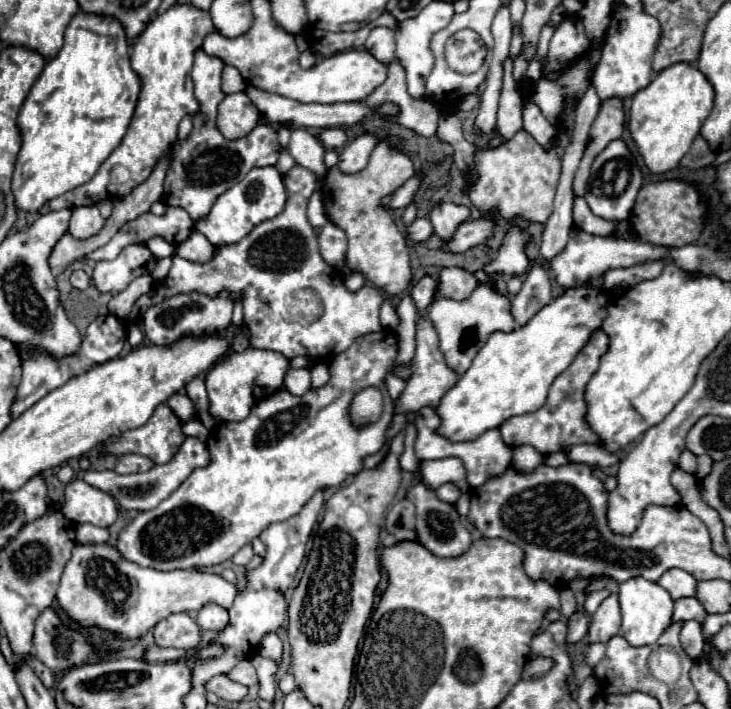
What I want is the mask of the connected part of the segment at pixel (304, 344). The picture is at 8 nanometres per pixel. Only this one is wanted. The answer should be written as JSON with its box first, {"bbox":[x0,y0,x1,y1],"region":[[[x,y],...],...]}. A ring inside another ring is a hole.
{"bbox":[122,165,384,361],"region":[[[294,165],[284,175],[284,187],[288,201],[278,217],[256,225],[240,243],[218,247],[212,263],[192,263],[174,255],[170,273],[158,281],[168,285],[154,285],[134,303],[122,323],[138,323],[150,307],[174,295],[202,293],[206,297],[216,297],[228,291],[234,301],[242,301],[250,345],[254,349],[280,351],[288,359],[306,355],[318,357],[318,361],[330,361],[346,351],[360,335],[380,331],[378,311],[384,301],[380,291],[370,285],[354,293],[348,291],[342,285],[342,275],[320,257],[316,231],[306,217],[308,199],[316,189],[316,175]]]}

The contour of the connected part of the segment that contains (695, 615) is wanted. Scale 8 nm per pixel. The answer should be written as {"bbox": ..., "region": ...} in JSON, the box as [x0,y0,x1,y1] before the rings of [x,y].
{"bbox":[672,597,706,623],"region":[[[688,597],[688,599],[678,599],[676,605],[674,605],[674,615],[672,615],[672,623],[678,623],[678,621],[688,621],[688,619],[694,619],[698,623],[702,623],[706,619],[706,611],[704,607],[700,605],[698,599],[694,597]]]}

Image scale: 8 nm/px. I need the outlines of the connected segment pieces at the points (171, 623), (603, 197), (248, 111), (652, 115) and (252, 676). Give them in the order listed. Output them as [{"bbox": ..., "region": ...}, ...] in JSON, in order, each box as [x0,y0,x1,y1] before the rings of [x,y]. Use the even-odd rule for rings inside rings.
[{"bbox":[154,613,200,651],"region":[[[174,613],[154,627],[158,647],[182,647],[186,651],[200,645],[200,627],[188,613]]]},{"bbox":[586,139,642,221],"region":[[[616,139],[612,141],[592,163],[592,173],[590,173],[590,179],[588,179],[588,185],[586,185],[586,201],[588,201],[588,207],[592,209],[594,215],[606,219],[606,221],[622,221],[622,219],[628,219],[630,213],[632,213],[632,207],[634,207],[634,201],[636,201],[636,195],[640,191],[640,185],[642,185],[642,177],[640,177],[640,171],[636,167],[636,161],[630,153],[630,149],[626,147],[626,143],[622,139]],[[620,167],[626,167],[630,171],[630,179],[628,179],[628,185],[622,193],[616,193],[614,191],[614,177],[616,177],[616,171]]]},{"bbox":[218,93,260,139],"region":[[[232,93],[222,99],[218,105],[218,129],[226,139],[240,139],[256,127],[260,113],[248,95]]]},{"bbox":[628,63,714,175],"region":[[[676,63],[676,65],[660,71],[656,75],[656,79],[646,89],[640,89],[634,95],[632,107],[630,107],[628,127],[630,127],[630,135],[632,135],[632,141],[638,149],[638,153],[642,155],[646,167],[652,173],[660,175],[660,173],[666,173],[666,171],[672,171],[678,167],[680,159],[688,153],[694,137],[700,133],[704,119],[710,115],[712,101],[714,101],[714,89],[712,89],[710,81],[700,73],[698,67],[688,65],[688,63]]]},{"bbox":[228,659,258,685],"region":[[[242,659],[230,673],[228,677],[236,683],[242,683],[242,685],[254,685],[258,683],[258,677],[256,677],[256,669],[252,667],[252,663],[248,659]]]}]

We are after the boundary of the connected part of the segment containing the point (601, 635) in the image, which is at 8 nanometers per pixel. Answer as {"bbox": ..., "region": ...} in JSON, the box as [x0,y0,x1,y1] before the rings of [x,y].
{"bbox":[588,593,620,643],"region":[[[612,593],[602,601],[598,611],[592,615],[588,637],[590,643],[608,643],[618,633],[620,633],[620,605],[618,595]]]}

